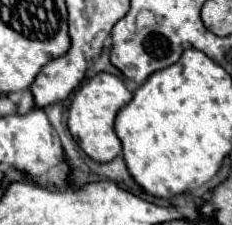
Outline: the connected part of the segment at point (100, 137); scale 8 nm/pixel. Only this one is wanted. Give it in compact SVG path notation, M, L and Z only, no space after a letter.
M97 73L85 81L75 93L69 107L69 131L79 147L97 163L113 161L121 153L121 141L113 131L113 119L117 111L131 101L131 93L125 89L123 81L111 73Z

